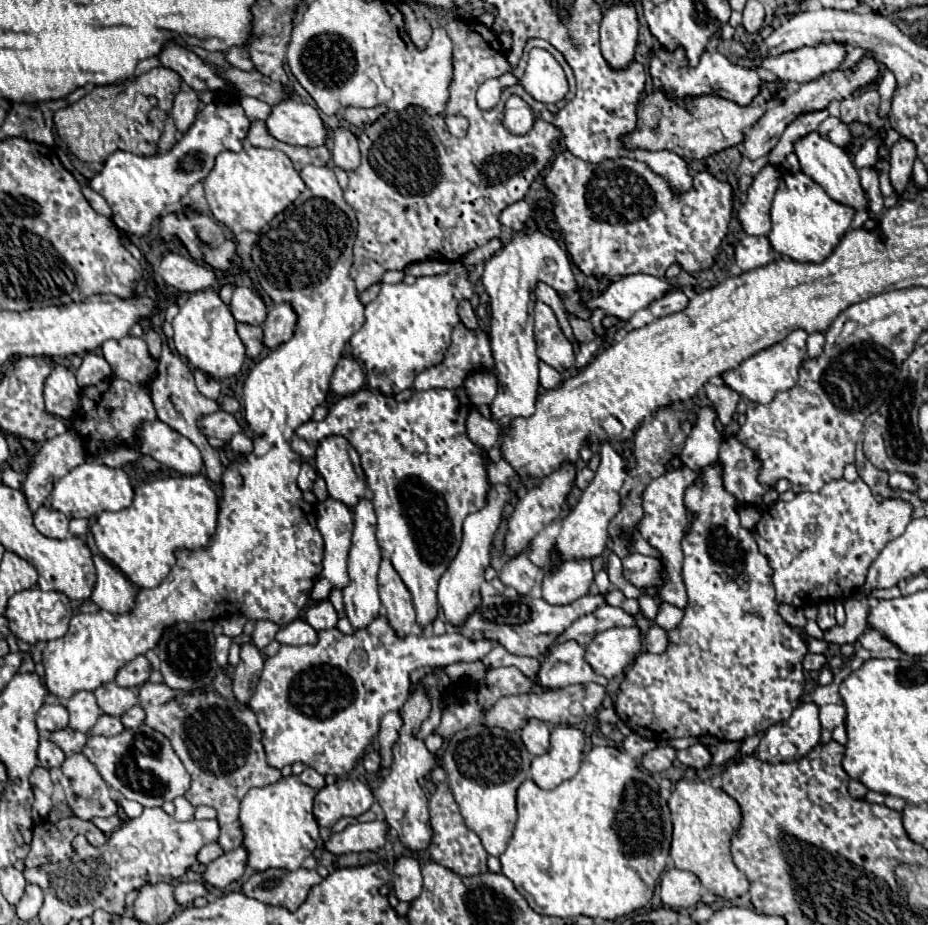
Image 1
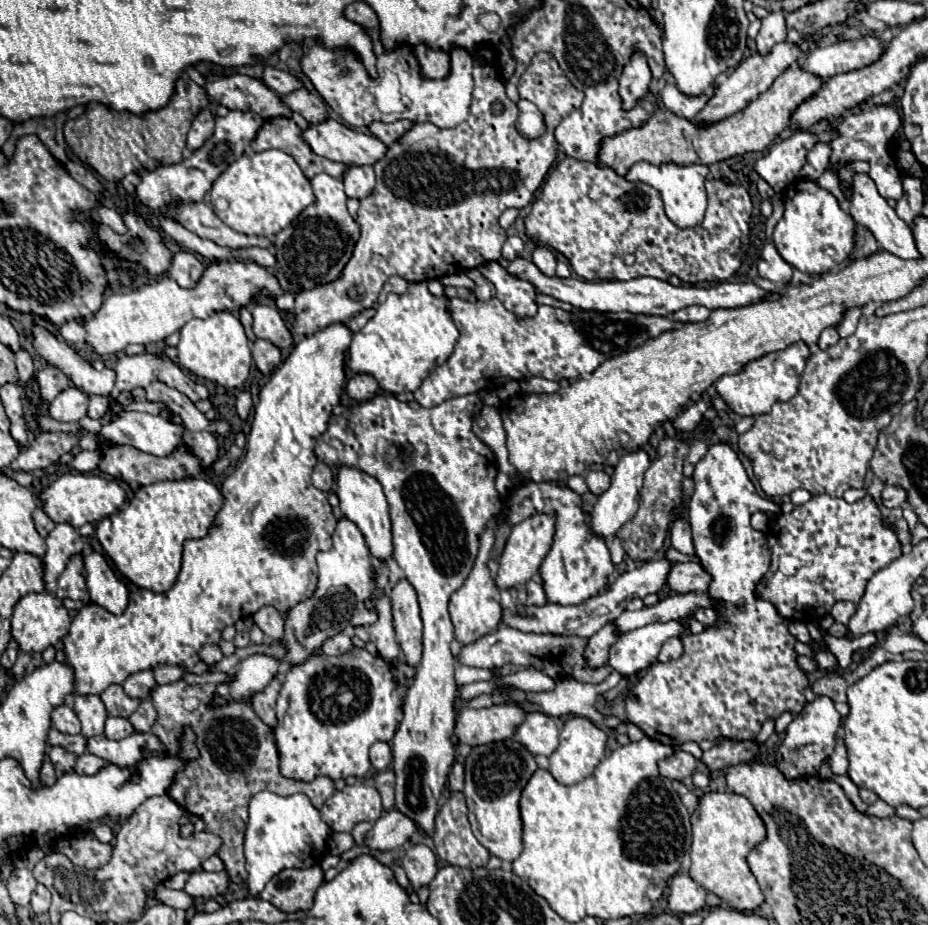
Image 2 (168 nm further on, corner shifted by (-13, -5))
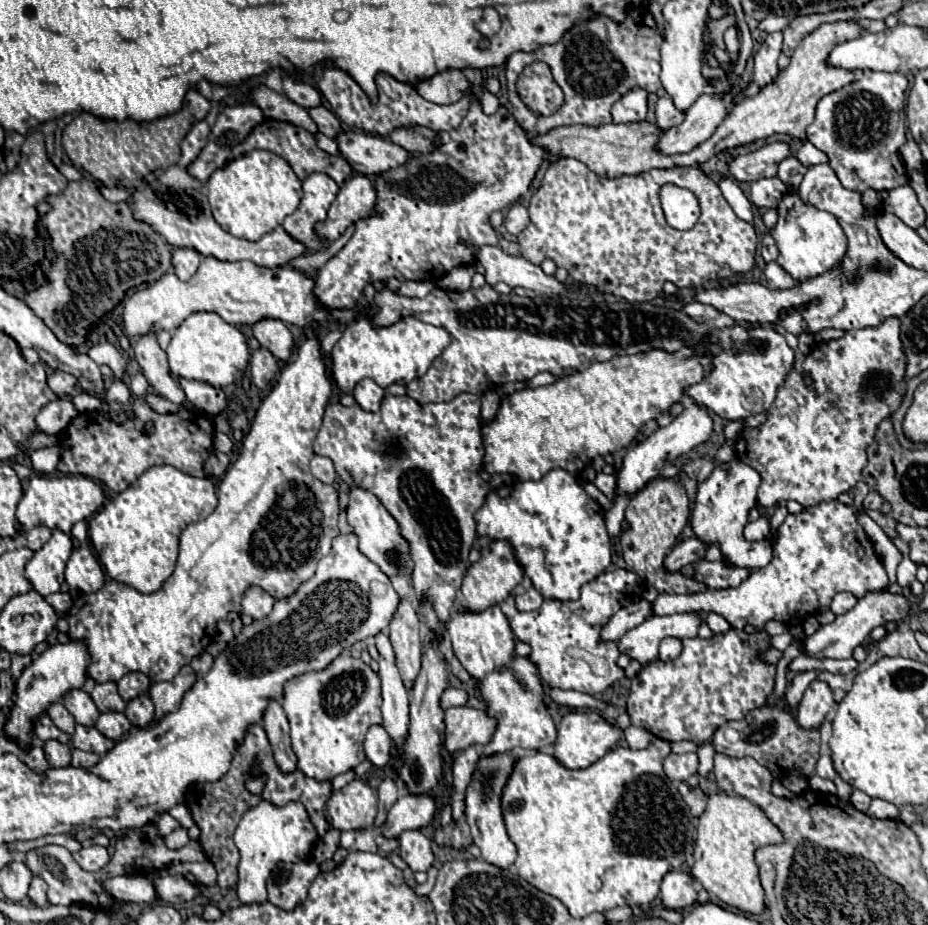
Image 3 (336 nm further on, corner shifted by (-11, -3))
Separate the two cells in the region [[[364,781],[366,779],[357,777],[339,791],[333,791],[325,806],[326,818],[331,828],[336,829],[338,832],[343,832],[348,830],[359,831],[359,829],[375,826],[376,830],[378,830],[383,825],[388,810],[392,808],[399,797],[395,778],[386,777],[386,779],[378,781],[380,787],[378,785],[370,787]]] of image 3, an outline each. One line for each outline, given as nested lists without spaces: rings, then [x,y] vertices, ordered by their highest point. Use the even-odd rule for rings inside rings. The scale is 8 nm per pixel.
[[[357,777],[339,791],[333,791],[325,806],[331,828],[343,832],[375,826],[378,812],[376,787],[370,787],[364,781],[366,779]]]
[[[386,777],[378,781],[380,787],[376,785],[376,792],[378,796],[378,812],[375,817],[375,828],[378,830],[388,814],[388,810],[396,803],[398,796],[398,789],[396,788],[395,778]]]

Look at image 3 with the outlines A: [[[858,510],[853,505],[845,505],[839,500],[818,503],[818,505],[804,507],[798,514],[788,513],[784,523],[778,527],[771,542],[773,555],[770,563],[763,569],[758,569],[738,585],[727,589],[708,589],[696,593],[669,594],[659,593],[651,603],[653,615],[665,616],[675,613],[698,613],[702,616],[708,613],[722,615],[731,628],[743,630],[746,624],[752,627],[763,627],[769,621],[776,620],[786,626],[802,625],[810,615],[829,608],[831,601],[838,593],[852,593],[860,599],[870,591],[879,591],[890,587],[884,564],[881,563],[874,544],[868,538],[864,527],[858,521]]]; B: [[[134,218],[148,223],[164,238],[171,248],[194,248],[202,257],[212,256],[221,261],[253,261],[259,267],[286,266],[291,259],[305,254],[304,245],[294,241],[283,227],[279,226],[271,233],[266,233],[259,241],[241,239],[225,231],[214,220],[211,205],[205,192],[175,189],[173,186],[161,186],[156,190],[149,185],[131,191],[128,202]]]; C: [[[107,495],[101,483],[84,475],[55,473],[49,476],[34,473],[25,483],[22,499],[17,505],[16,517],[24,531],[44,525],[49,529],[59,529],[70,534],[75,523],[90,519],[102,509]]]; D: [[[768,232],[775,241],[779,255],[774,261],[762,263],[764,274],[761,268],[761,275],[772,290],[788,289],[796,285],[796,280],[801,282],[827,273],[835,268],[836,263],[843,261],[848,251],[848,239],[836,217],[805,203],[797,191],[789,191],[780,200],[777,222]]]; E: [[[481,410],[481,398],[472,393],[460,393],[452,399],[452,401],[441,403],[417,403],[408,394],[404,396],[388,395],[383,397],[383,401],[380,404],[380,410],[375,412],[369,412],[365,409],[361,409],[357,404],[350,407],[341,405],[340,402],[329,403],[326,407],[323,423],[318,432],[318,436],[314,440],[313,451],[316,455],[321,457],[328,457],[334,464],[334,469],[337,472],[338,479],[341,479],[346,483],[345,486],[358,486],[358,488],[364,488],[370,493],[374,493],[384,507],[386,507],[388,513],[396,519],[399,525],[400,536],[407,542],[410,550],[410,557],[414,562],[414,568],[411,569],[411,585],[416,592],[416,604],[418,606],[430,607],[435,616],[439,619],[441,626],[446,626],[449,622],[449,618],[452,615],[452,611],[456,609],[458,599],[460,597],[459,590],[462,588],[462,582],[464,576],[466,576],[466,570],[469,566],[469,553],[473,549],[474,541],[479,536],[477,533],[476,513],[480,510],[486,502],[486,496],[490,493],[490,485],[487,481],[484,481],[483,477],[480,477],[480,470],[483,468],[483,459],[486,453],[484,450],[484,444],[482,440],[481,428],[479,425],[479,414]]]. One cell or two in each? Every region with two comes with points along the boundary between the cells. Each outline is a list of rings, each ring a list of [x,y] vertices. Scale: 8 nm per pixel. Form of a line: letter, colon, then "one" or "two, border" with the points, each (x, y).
A: one
B: one
C: one
D: two, border (775, 259), (785, 270), (795, 280)
E: one

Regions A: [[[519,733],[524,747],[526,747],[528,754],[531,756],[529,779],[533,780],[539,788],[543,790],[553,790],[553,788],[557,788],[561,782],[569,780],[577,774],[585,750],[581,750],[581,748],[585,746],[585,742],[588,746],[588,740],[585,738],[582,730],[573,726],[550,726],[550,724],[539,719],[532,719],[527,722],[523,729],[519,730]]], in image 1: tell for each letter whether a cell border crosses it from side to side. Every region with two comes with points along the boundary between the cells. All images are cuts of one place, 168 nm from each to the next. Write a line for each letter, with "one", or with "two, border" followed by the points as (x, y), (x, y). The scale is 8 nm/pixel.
A: two, border (551, 726), (547, 749), (543, 753), (531, 757)

